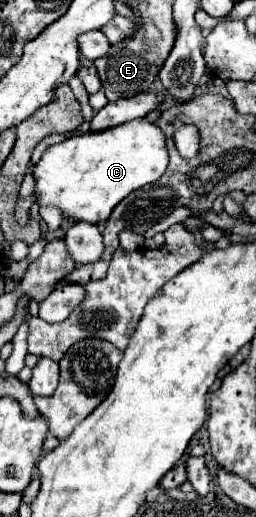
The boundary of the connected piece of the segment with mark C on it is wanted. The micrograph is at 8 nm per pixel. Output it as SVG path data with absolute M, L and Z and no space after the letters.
M142 93L138 97L108 103L92 119L90 129L94 133L88 131L84 135L70 137L58 145L52 145L34 167L36 203L40 207L58 207L70 221L86 221L98 225L108 221L112 209L128 193L158 181L168 165L164 135L154 123L148 123L140 117L154 111L160 101L162 95Z

